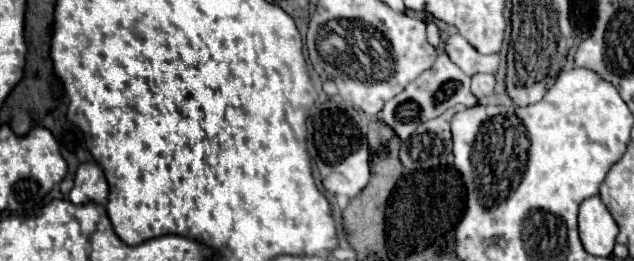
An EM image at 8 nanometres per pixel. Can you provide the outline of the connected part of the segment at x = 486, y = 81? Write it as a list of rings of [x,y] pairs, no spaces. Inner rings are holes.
[[[475,74],[471,78],[471,92],[477,98],[485,98],[491,96],[495,90],[495,76],[493,74]]]

